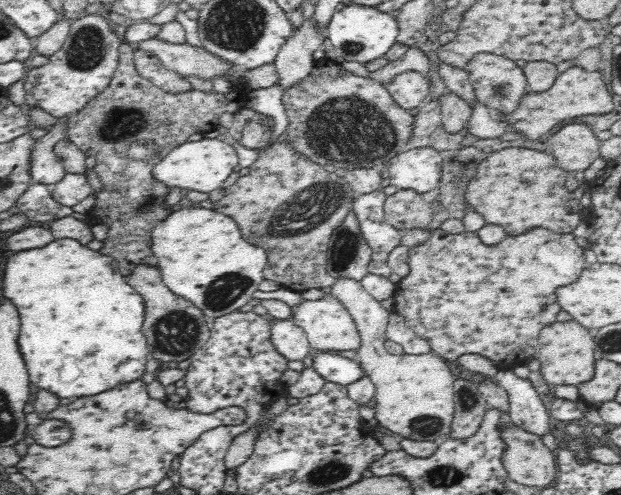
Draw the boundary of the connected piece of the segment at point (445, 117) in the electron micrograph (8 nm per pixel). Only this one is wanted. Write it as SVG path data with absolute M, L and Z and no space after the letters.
M450 91L444 92L439 97L441 105L440 123L450 134L456 134L464 129L472 114L472 108L466 100Z

